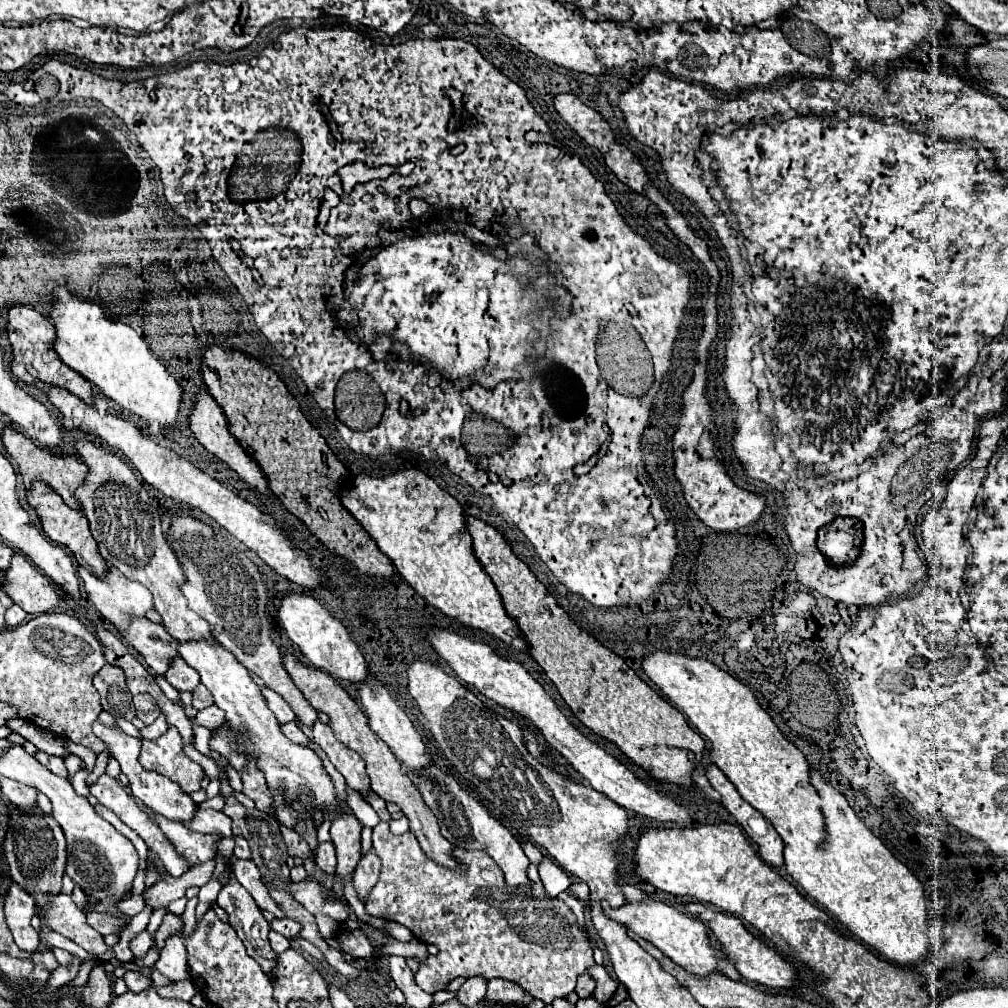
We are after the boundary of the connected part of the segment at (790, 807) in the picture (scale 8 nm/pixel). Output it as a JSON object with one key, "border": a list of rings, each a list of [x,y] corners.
{"border":[[[655,650],[643,658],[643,672],[651,678],[651,682],[661,690],[663,696],[677,706],[689,722],[697,728],[699,736],[707,740],[707,750],[711,762],[723,770],[723,774],[731,780],[743,800],[747,800],[755,810],[759,810],[779,832],[785,844],[799,846],[819,846],[825,838],[823,814],[819,810],[819,798],[809,782],[809,764],[799,748],[795,748],[775,726],[771,716],[759,706],[753,692],[735,680],[725,670],[717,668],[713,662],[705,658],[689,658],[687,654]]]}

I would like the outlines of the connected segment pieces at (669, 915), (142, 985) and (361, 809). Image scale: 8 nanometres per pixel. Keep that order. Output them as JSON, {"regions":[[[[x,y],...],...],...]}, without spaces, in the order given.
{"regions":[[[[647,900],[641,904],[635,902],[627,902],[621,908],[611,908],[605,906],[605,914],[617,922],[621,922],[623,926],[631,928],[635,934],[639,934],[641,938],[653,942],[667,958],[671,958],[675,964],[679,964],[681,968],[689,970],[693,976],[697,978],[705,978],[709,974],[717,974],[717,964],[725,958],[721,954],[721,950],[713,948],[707,936],[707,926],[701,924],[697,918],[685,916],[681,912],[677,912],[675,908],[657,902],[657,900]]],[[[127,972],[125,982],[127,982],[129,990],[133,990],[133,992],[141,992],[141,990],[147,990],[149,986],[153,986],[151,978],[141,974],[141,972]]],[[[345,788],[345,794],[347,794],[347,806],[353,810],[353,814],[357,816],[357,820],[363,824],[363,826],[369,826],[369,828],[375,828],[381,820],[377,816],[377,812],[361,798],[361,794],[353,788]]]]}

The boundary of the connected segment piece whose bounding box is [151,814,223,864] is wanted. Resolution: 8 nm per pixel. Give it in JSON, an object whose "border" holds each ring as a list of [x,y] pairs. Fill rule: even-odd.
{"border":[[[151,814],[151,818],[159,824],[163,834],[177,846],[177,852],[187,858],[191,864],[201,864],[205,860],[213,860],[217,852],[217,842],[223,838],[221,834],[193,834],[191,830],[185,830],[183,824],[171,822],[159,814]]]}

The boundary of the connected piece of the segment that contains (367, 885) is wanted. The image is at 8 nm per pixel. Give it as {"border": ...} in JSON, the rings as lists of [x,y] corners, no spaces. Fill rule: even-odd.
{"border":[[[371,848],[367,854],[361,856],[357,870],[355,870],[355,876],[353,876],[353,886],[359,894],[359,900],[365,902],[365,894],[369,894],[369,890],[377,884],[379,870],[381,870],[381,860],[375,854],[375,850]]]}

